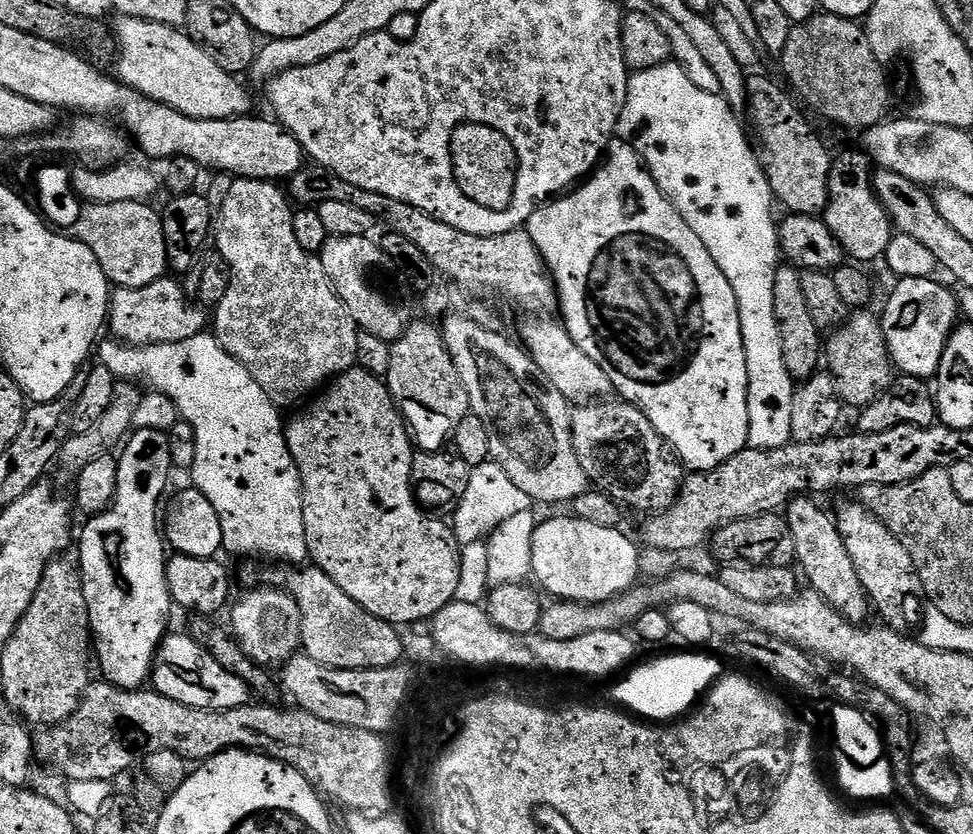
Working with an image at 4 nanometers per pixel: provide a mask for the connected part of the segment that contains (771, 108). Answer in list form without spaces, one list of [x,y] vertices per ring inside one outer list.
[[[754,75],[748,76],[746,112],[752,115],[752,124],[756,127],[758,155],[775,203],[798,216],[820,216],[828,205],[828,179],[833,153],[828,153],[827,146],[820,141],[811,122],[804,117],[805,109],[787,91],[784,93],[768,76]]]

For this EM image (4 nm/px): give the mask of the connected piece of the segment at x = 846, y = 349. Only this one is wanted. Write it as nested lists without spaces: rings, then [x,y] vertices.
[[[856,310],[848,319],[831,333],[826,340],[826,371],[836,383],[836,393],[845,405],[853,410],[865,408],[870,402],[874,402],[880,395],[892,385],[894,379],[894,365],[888,353],[888,343],[884,333],[884,325],[881,317],[872,313],[872,310]]]

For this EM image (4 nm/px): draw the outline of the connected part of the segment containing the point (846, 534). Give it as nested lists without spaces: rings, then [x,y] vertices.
[[[844,504],[835,517],[838,534],[842,534],[842,542],[854,562],[854,571],[858,573],[858,582],[862,582],[875,615],[877,612],[884,619],[881,621],[895,632],[908,634],[919,629],[924,587],[918,578],[914,558],[910,558],[906,546],[890,534],[888,527],[865,504]]]

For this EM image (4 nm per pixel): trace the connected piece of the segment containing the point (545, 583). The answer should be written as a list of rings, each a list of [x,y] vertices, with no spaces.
[[[574,514],[567,515],[568,516],[556,516],[553,520],[541,519],[534,530],[534,542],[532,543],[532,576],[534,580],[537,580],[535,583],[539,585],[545,593],[548,591],[549,594],[552,595],[552,598],[556,600],[573,600],[579,604],[601,604],[603,600],[621,596],[627,588],[631,588],[633,584],[637,583],[639,576],[636,575],[640,572],[640,552],[632,545],[630,537],[623,536],[623,534],[620,533],[621,529],[619,527],[607,528],[606,526],[594,526],[594,522],[579,520]]]

